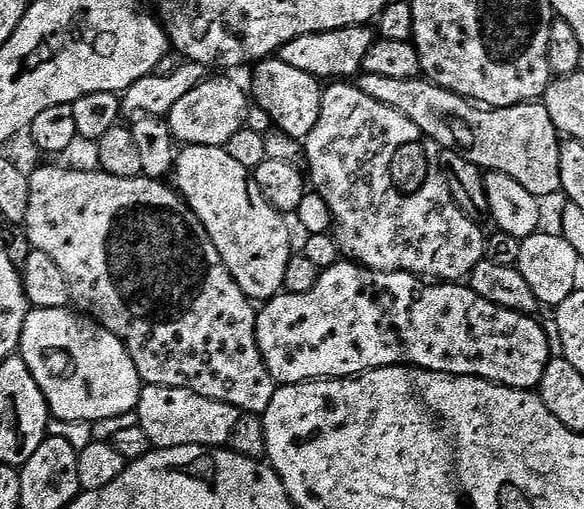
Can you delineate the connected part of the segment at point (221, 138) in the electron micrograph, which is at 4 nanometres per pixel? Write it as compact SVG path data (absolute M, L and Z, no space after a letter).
M213 76L208 80L201 82L194 90L187 92L187 96L183 96L183 100L179 100L179 104L175 104L175 108L168 114L167 119L171 132L174 133L178 143L185 146L219 146L228 147L229 141L236 133L239 133L246 125L246 118L251 109L251 98L245 90L237 82L232 82L229 76Z

